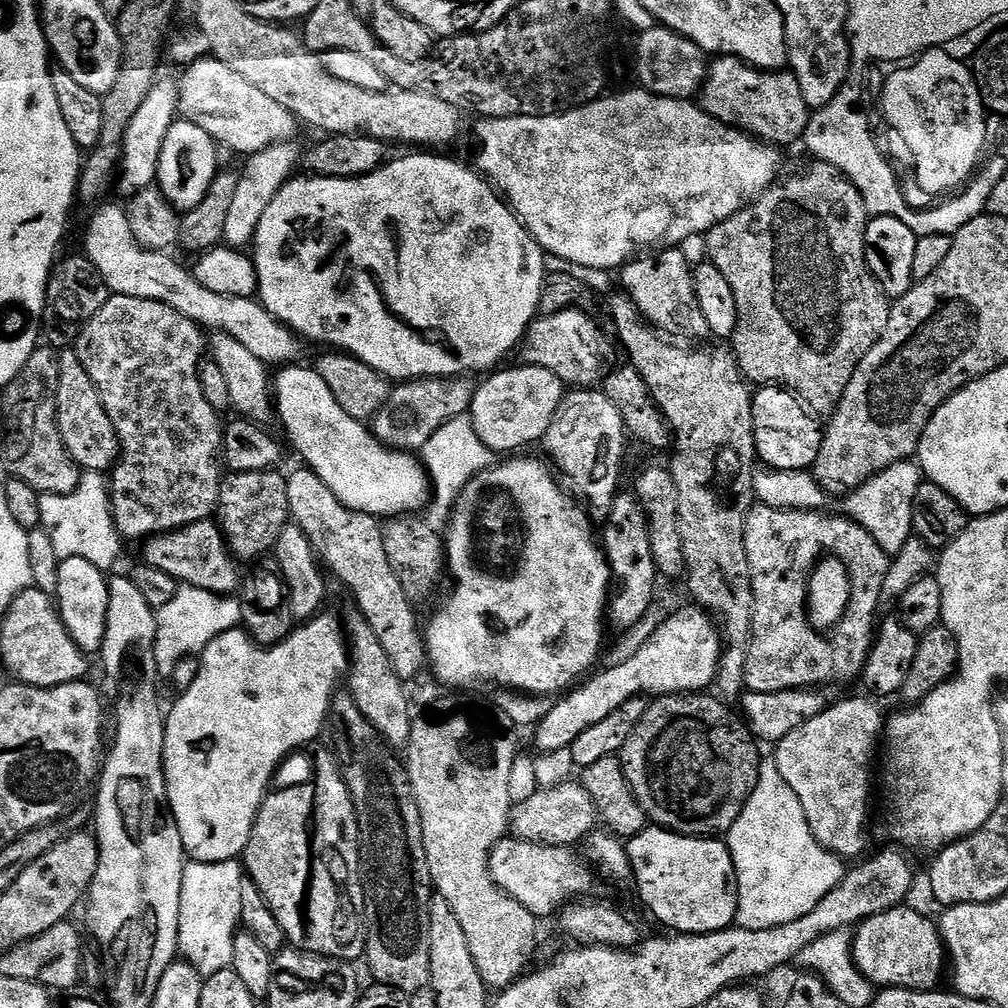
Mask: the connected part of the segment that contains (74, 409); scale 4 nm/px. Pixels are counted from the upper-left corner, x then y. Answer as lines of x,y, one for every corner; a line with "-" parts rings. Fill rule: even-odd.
68,354
68,356
63,355
60,359
60,377
58,378
58,386
56,387
56,431
60,437
61,442
64,443
64,448
68,451
69,457
73,461
77,460
81,464
81,469
87,470
89,472
101,472
107,473
109,469
115,465
119,454
120,454
120,439
116,436
116,431
114,428
108,428
108,421
110,418
106,414
104,409
104,404
100,401
100,391
96,389
96,383
90,378
90,374
86,374
86,370
82,366
82,362
77,358
75,354

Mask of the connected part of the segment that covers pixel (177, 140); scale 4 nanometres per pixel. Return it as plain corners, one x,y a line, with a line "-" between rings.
177,118
170,126
170,134
166,134
166,142
162,144
162,154
158,162
156,179
173,208
187,210
198,206
202,198
206,198
206,190
210,190
210,182
214,182
218,171
216,165
218,145
202,126
183,118

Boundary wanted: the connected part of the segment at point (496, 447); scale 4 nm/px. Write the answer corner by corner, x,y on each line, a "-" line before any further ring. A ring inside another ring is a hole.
537,364
501,367
477,385
468,417
482,442
495,454
516,454
527,444
539,445
566,395
564,381

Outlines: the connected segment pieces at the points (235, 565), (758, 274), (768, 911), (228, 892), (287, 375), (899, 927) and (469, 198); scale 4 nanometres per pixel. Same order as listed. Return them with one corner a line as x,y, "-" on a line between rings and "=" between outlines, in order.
211,519
191,524
178,532
162,532
159,536
149,536
143,541
142,548
143,563
170,574
181,585
189,584
202,590
217,592
219,596
235,593
241,587
241,565
232,555
219,523
=
772,187
767,188
757,200
747,204
741,212
726,218
726,222
711,228
706,234
706,240
708,240
707,259
715,264
716,269
724,275
726,282
730,282
730,286
734,290
737,321
734,325
736,333
732,336
733,345
731,344
731,347
734,349
736,362
744,374
744,379
756,386
783,386
799,397
813,413
828,418
836,411
846,386
850,386
850,378
854,374
854,370
878,342
882,330
886,330
890,297
876,281
872,271
868,269
868,263
864,257
864,235
868,224
814,224
814,218
810,218
810,214
804,214
804,210
780,212
780,208
784,208
780,204
780,198
782,196
776,196
=
774,766
761,771
756,791
746,802
734,826
726,833
726,843
736,871
735,927
746,930
770,930
798,922
798,918
806,918
806,914
810,914
810,910
814,910
814,906
818,906
818,902
822,902
822,898
826,898
826,894
842,882
846,871
845,861
835,852
823,848
814,838
794,790
790,790
=
239,859
226,862
188,862
182,874
182,902
178,914
179,955
207,978
218,974
218,970
232,967
234,942
242,923
242,882
246,878
246,869
=
300,366
281,367
277,371
280,373
274,376
274,412
278,420
280,418
284,423
293,446
304,455
303,463
316,472
318,478
350,511
364,512
377,518
419,513
430,500
430,479
421,461
407,451
395,451
380,443
363,421
355,420
353,416
346,414
346,410
342,410
330,386
322,382
318,373
311,367
296,367
=
909,906
891,908
877,916
871,916
855,929
852,939
853,962
858,971
873,986
885,988
915,988
917,990
932,990
937,987
940,975
946,972
946,949
944,939
935,919
927,920
920,912
915,912
=
409,154
406,158
383,165
368,176
299,176
290,179
278,190
277,196
267,207
266,214
262,216
254,241
258,299
274,319
283,322
305,341
317,340
320,344
333,344
336,347
333,349
355,356
392,382
420,380
424,377
467,377
475,374
474,372
488,374
499,369
507,361
504,359
515,348
517,351
523,345
528,327
541,311
540,301
546,281
546,253
533,240
523,220
513,212
511,204
498,195
497,189
482,178
475,167
467,168
444,156

